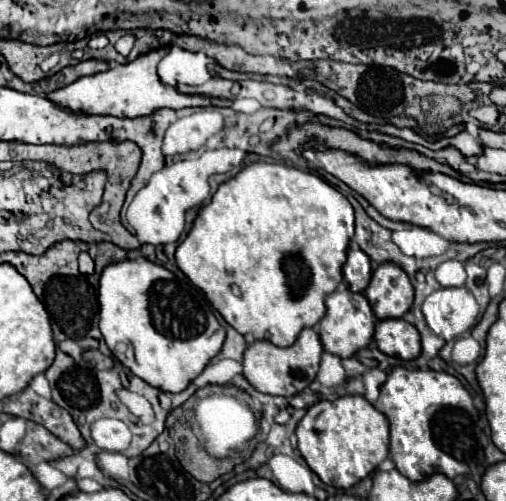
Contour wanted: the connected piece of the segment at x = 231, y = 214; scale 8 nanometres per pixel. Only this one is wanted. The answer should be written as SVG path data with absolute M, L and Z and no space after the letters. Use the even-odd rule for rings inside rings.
M250 162L246 164L236 176L232 176L230 180L222 182L218 186L218 190L212 194L210 204L202 206L188 236L180 242L180 246L176 248L176 264L178 268L190 278L190 282L194 286L198 286L206 298L210 300L210 304L222 314L222 318L236 328L240 334L252 334L256 340L268 340L276 346L292 346L296 336L300 334L302 328L306 326L314 326L316 322L320 322L322 314L326 314L326 306L324 306L324 298L326 294L334 292L336 286L342 282L342 262L346 262L346 250L348 250L348 242L354 236L354 208L352 204L346 200L346 196L342 196L334 186L330 186L328 182L324 182L320 176L288 166L288 164L276 164L276 162ZM232 286L240 288L240 296L232 294Z

